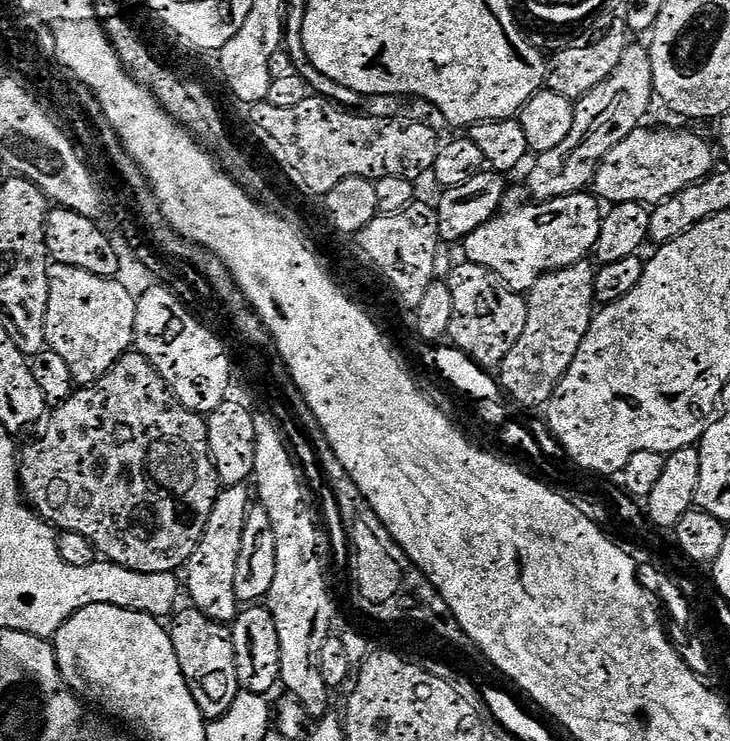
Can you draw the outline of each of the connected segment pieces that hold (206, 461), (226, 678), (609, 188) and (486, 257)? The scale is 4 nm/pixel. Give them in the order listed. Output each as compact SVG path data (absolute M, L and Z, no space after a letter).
M135 350L125 352L120 361L101 380L77 387L68 400L51 409L43 428L44 433L33 444L28 444L25 448L23 445L18 456L20 486L27 503L36 509L37 514L60 532L82 534L105 561L116 564L119 568L128 568L132 572L162 574L175 573L176 568L183 569L187 565L188 559L200 545L200 539L206 530L206 522L210 522L217 500L221 499L220 475L216 472L216 464L208 449L207 419L201 413L190 411L176 398L168 388L168 383L160 377L158 370L154 370L154 366L141 352Z
M181 607L171 617L170 635L174 654L178 654L178 666L182 666L182 674L194 694L194 702L198 702L198 710L202 710L205 721L211 722L226 714L242 691L238 682L238 666L234 662L232 630L229 625L211 620L199 608L187 607Z
M638 126L618 146L614 146L596 166L590 184L595 195L609 205L637 202L645 206L657 206L671 199L684 188L696 184L714 172L712 167L713 145L708 145L696 132L675 132L672 128L644 128Z
M587 191L553 200L527 203L521 208L512 208L509 212L501 211L462 240L463 259L467 263L486 266L486 270L498 274L498 278L502 278L502 282L506 282L513 292L521 294L528 293L536 285L538 278L548 272L557 272L559 268L570 267L583 261L588 256L587 252L591 253L599 242L602 219L601 201Z

